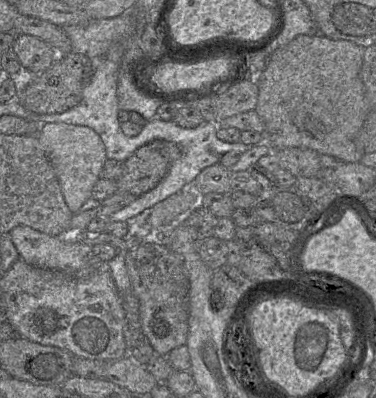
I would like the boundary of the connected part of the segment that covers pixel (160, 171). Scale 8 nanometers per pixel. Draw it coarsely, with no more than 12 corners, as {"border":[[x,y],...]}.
{"border":[[157,139],[124,161],[117,192],[136,197],[154,188],[181,156]]}

